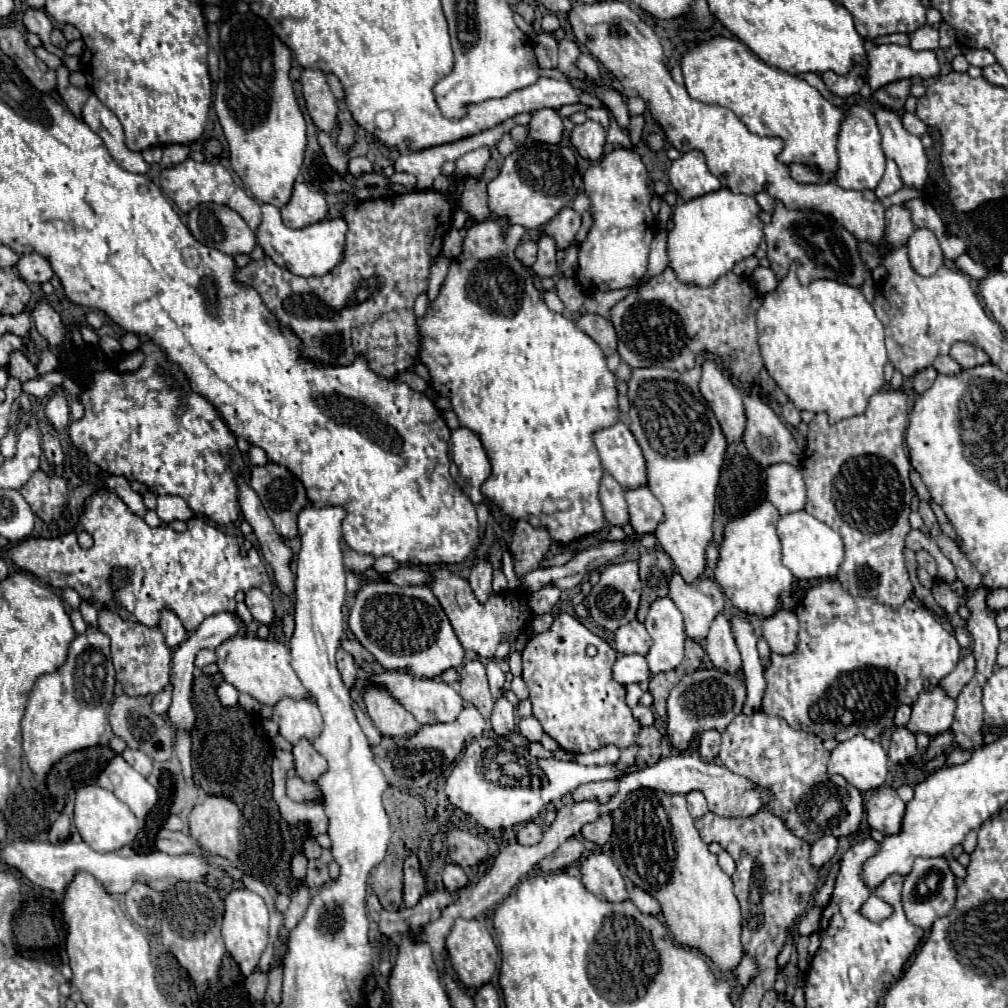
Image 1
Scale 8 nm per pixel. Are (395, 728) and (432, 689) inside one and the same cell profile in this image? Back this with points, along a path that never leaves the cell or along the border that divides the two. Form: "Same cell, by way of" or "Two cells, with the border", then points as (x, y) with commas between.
Two cells, with the border (368, 683), (385, 688), (390, 693), (390, 696), (393, 696), (423, 725)

